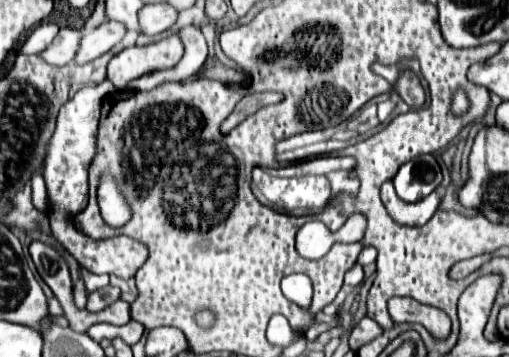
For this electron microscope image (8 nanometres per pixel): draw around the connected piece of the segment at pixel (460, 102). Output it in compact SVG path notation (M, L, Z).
M458 90L454 93L452 101L452 112L454 112L454 114L464 114L469 108L469 105L468 97L464 91Z

